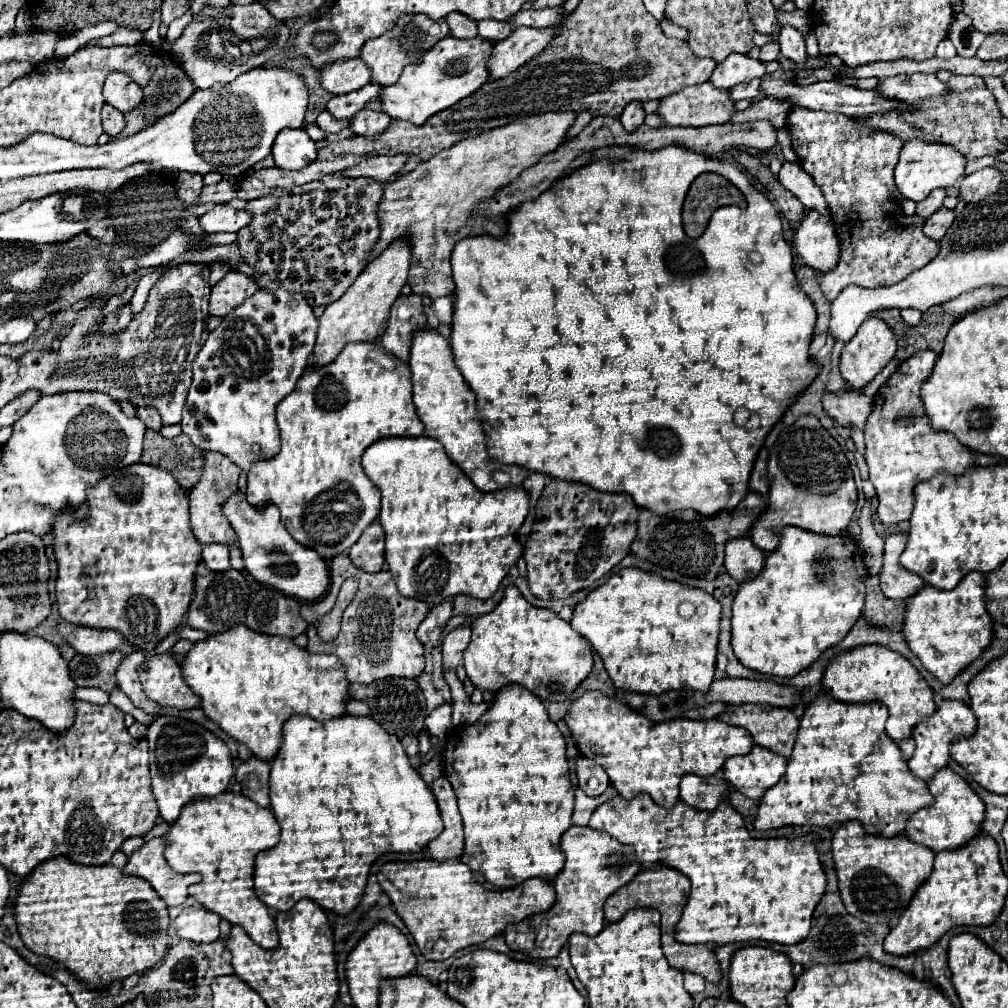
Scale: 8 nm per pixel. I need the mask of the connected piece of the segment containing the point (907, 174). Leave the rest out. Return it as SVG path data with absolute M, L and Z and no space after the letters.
M922 139L906 141L904 149L900 153L900 161L896 165L896 173L894 173L896 187L906 199L912 199L918 203L924 197L928 197L928 193L936 187L944 187L944 189L952 187L964 175L966 163L968 163L968 159L948 143L940 143L940 141L926 143Z

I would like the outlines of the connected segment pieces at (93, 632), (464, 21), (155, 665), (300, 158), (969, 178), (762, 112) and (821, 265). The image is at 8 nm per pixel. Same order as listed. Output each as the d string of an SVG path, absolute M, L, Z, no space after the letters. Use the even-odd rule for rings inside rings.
M76 627L68 641L78 653L84 655L100 655L106 651L118 651L126 643L126 639L114 629L94 629L94 627Z
M450 13L446 17L446 23L450 27L452 37L458 37L458 39L476 37L476 21L472 21L470 17L466 17L462 13Z
M162 653L146 659L138 677L144 693L162 707L194 709L200 705L200 697L180 677L180 665L172 653Z
M282 129L272 145L276 167L298 171L316 159L316 143L300 129Z
M984 167L972 175L966 175L960 181L960 199L964 199L966 203L982 201L984 197L1000 189L1000 181L1002 181L1002 171L996 167ZM962 185L964 185L964 191L962 191Z
M762 97L756 101L750 109L738 111L736 117L732 119L734 123L756 123L756 121L768 121L774 125L774 129L782 129L786 121L786 111L790 109L788 99L774 99L774 97Z
M814 209L806 211L804 219L794 231L794 249L806 261L806 265L818 273L834 269L838 261L838 237L832 219Z

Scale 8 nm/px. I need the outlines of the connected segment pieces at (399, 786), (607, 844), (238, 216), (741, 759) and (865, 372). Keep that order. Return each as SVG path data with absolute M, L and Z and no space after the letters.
M344 713L342 717L336 717L336 719L330 719L330 721L316 721L308 715L292 715L282 727L282 745L280 745L278 753L274 755L274 759L270 761L270 765L272 765L272 769L270 769L270 807L272 807L274 817L278 819L282 831L280 831L280 841L278 841L276 847L266 849L264 853L256 855L254 891L256 891L256 895L262 903L266 903L268 907L272 907L276 911L288 911L288 909L292 909L292 905L296 905L296 901L312 899L324 909L346 915L360 903L364 887L366 887L366 879L368 879L368 873L370 873L370 865L376 861L378 855L390 853L390 851L402 851L402 853L420 851L428 841L432 841L434 837L440 835L442 817L438 813L438 805L434 801L432 791L422 781L418 769L414 769L410 765L410 759L404 753L404 747L402 747L400 739L396 735L388 733L384 727L380 727L368 715L366 717L356 717L356 715Z
M570 827L562 833L560 847L566 863L564 869L554 877L556 903L548 913L534 915L518 925L508 925L504 931L506 945L514 949L516 935L522 933L524 927L532 927L532 931L536 933L536 959L558 955L558 951L566 945L570 933L584 933L590 937L600 933L606 923L602 911L606 897L612 895L618 887L632 881L632 877L642 869L630 845L622 845L606 833L596 833L590 827Z
M214 205L208 213L200 215L200 227L206 233L222 233L222 231L238 231L248 225L252 217L244 213L244 209L232 209L228 205Z
M754 745L746 755L728 757L724 777L746 797L760 799L768 787L776 785L784 775L786 759L760 745Z
M870 317L868 321L864 321L864 325L860 325L858 333L844 343L844 349L840 355L840 375L854 389L862 389L894 357L894 353L896 353L896 337L892 329L888 329L888 325L882 319Z

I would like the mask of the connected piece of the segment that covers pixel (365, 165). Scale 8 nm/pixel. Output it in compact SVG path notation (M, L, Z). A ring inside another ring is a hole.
M398 153L398 155L372 155L360 165L354 165L352 169L346 169L344 173L348 177L372 177L376 181L386 183L392 175L396 175L408 161L408 153Z

